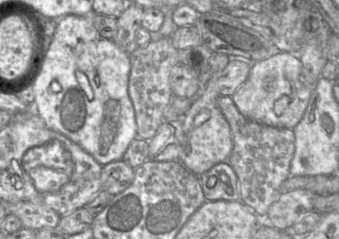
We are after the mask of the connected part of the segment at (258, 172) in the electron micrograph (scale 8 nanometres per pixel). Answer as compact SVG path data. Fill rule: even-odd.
M219 96L217 105L231 129L233 147L228 163L238 177L241 201L258 217L265 218L269 207L280 195L282 183L290 177L295 151L294 132L247 119L239 112L231 96Z

